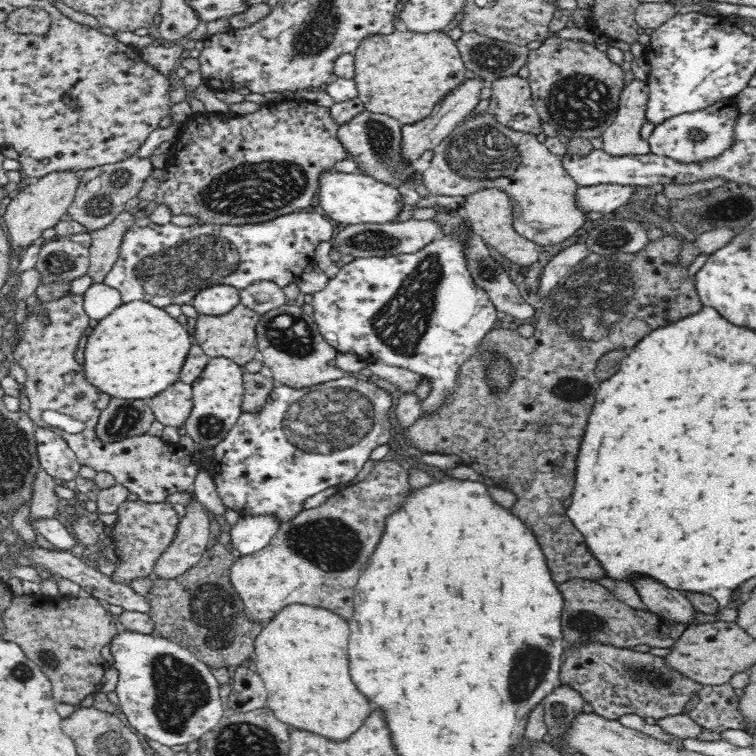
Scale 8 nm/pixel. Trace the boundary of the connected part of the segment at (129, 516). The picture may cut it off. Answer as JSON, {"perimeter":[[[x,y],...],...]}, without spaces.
{"perimeter":[[[126,499],[118,505],[111,538],[120,555],[124,557],[124,562],[116,567],[117,571],[112,574],[112,579],[129,584],[132,578],[146,577],[152,572],[156,559],[176,536],[180,517],[174,506],[174,503],[168,501],[149,503],[140,499],[134,501]]]}

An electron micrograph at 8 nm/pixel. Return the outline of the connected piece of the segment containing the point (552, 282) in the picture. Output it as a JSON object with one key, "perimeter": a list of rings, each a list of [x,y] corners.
{"perimeter":[[[578,243],[564,248],[564,250],[552,257],[545,265],[541,279],[539,291],[542,291],[544,297],[546,298],[548,292],[559,283],[561,278],[564,278],[571,271],[572,267],[582,262],[589,254],[589,249],[585,243]]]}

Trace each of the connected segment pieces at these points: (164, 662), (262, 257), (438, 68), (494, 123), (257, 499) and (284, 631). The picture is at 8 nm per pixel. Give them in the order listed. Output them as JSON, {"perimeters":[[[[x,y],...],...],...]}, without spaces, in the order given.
{"perimeters":[[[[131,630],[116,631],[108,648],[112,654],[112,665],[109,666],[118,672],[118,683],[114,692],[120,701],[119,710],[126,716],[132,730],[136,730],[138,734],[171,747],[198,741],[221,722],[225,701],[219,694],[220,684],[212,675],[211,667],[201,662],[190,649],[170,639]]],[[[301,211],[269,222],[243,226],[188,225],[180,228],[172,223],[165,226],[151,223],[146,228],[138,228],[134,225],[124,234],[118,261],[103,283],[116,289],[121,294],[123,303],[144,301],[161,309],[169,304],[188,304],[196,293],[213,284],[230,285],[240,290],[254,281],[272,281],[283,288],[290,281],[298,281],[304,268],[314,261],[314,250],[319,241],[332,238],[334,226],[326,216]]],[[[407,29],[395,30],[392,34],[368,35],[360,41],[352,55],[354,65],[352,79],[357,86],[357,98],[360,99],[365,110],[395,118],[402,125],[426,118],[432,112],[432,107],[444,98],[451,88],[466,79],[464,72],[467,66],[460,56],[455,40],[448,37],[445,30],[417,33]]],[[[482,111],[472,115],[471,117],[466,117],[463,123],[460,123],[436,148],[433,149],[433,157],[430,166],[422,172],[423,173],[423,185],[426,191],[431,195],[444,195],[448,197],[466,197],[468,194],[474,194],[478,190],[485,188],[496,188],[502,190],[508,198],[510,198],[510,203],[512,203],[512,228],[526,240],[534,242],[536,245],[555,245],[566,238],[570,238],[574,232],[582,226],[586,221],[586,213],[582,213],[580,209],[576,209],[576,190],[578,190],[578,185],[574,179],[568,174],[568,171],[562,165],[561,157],[553,154],[550,150],[540,142],[535,134],[525,133],[522,131],[512,130],[508,126],[498,122],[492,114],[488,111]]],[[[349,374],[336,380],[321,382],[319,385],[305,386],[302,388],[294,388],[292,386],[276,384],[268,393],[264,404],[255,411],[242,411],[236,424],[228,432],[228,436],[224,438],[220,444],[214,446],[214,461],[211,468],[211,477],[216,483],[216,492],[220,495],[224,506],[232,508],[239,512],[240,516],[253,515],[258,513],[276,513],[280,524],[288,522],[292,517],[296,516],[302,508],[302,502],[330,486],[340,487],[343,482],[353,480],[353,478],[362,471],[363,465],[371,460],[373,450],[380,445],[386,444],[390,440],[390,410],[396,404],[395,394],[376,385],[372,380],[366,382],[360,378],[355,378]]],[[[298,603],[283,606],[254,637],[252,662],[265,685],[267,707],[290,728],[310,730],[332,741],[342,741],[360,728],[360,722],[372,710],[348,674],[348,622],[330,610]]]]}

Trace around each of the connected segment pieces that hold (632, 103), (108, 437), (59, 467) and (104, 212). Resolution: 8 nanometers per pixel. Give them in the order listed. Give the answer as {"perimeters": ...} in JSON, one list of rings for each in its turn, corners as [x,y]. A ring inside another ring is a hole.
{"perimeters":[[[[633,78],[623,86],[612,124],[601,134],[603,150],[612,156],[648,154],[651,145],[638,135],[645,122],[647,81]]],[[[111,398],[108,406],[99,414],[96,425],[96,435],[104,443],[120,442],[126,438],[146,435],[155,416],[146,400],[124,400],[123,398]]],[[[36,427],[35,439],[40,467],[46,474],[64,482],[79,476],[81,468],[70,445],[48,428]]],[[[132,157],[111,165],[100,165],[79,174],[80,186],[76,187],[74,202],[70,205],[68,216],[90,232],[103,230],[111,226],[122,213],[128,200],[137,197],[140,188],[144,186],[146,177],[152,174],[154,168],[149,158]]]]}

